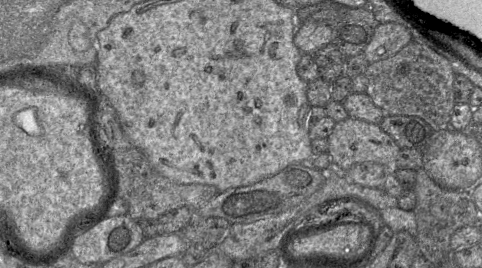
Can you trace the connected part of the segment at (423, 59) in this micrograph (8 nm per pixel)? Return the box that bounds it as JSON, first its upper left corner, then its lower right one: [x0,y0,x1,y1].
[364,41,455,131]

